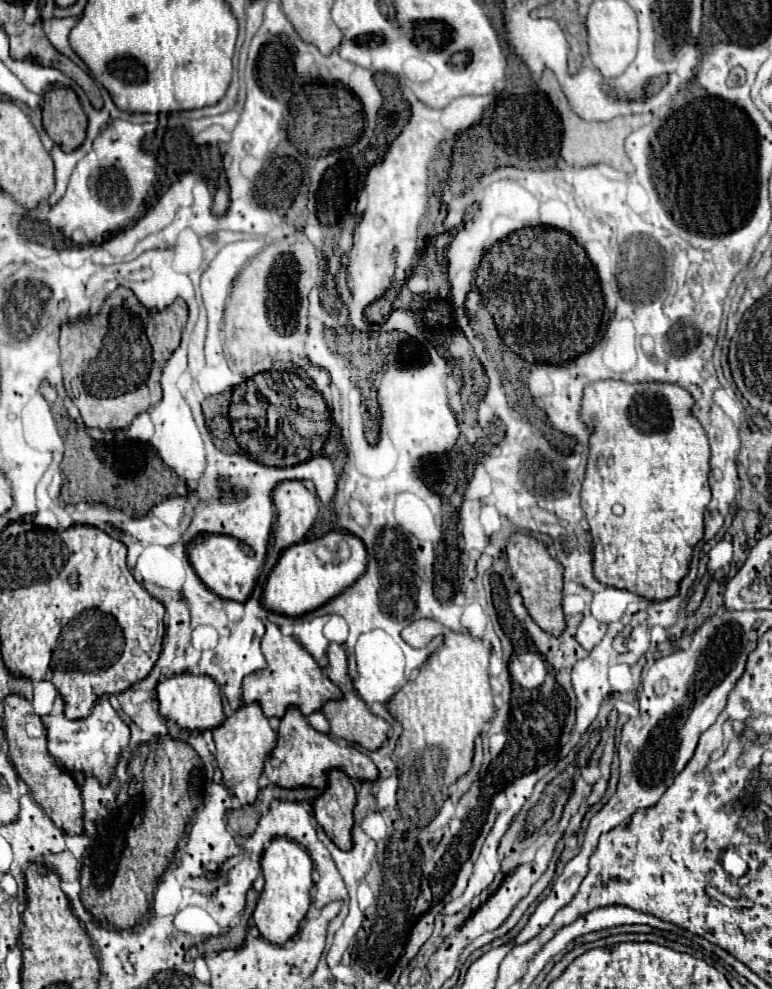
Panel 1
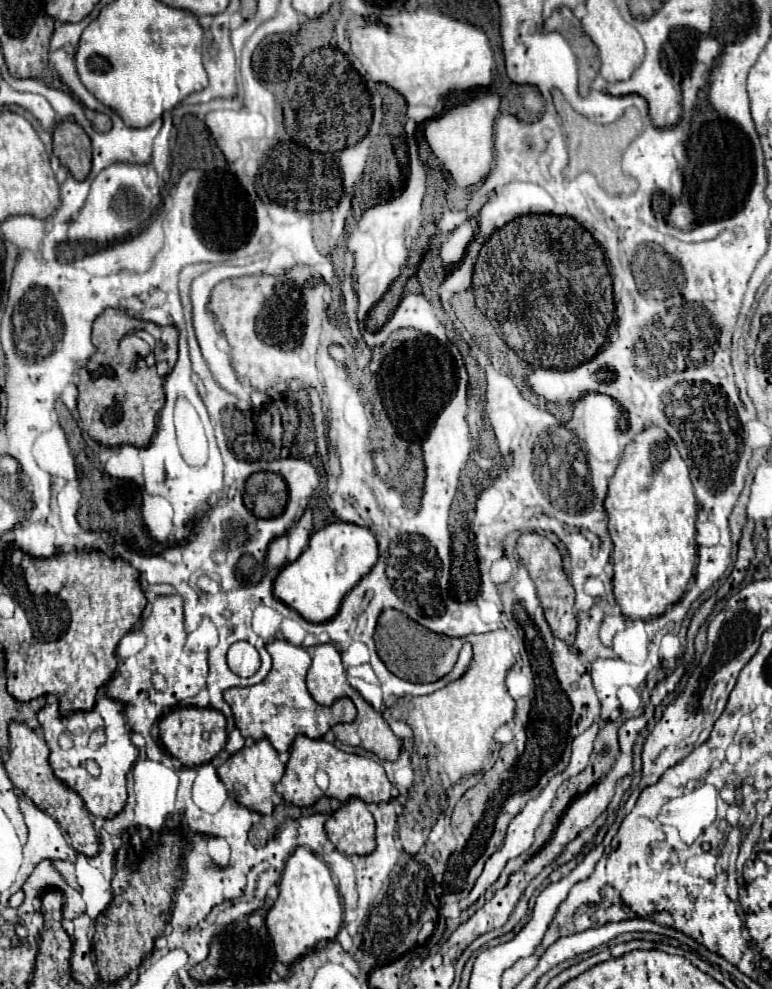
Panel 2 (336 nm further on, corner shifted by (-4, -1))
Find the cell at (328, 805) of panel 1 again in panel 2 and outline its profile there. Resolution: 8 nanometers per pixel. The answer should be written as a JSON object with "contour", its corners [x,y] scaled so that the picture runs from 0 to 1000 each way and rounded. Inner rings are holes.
{"contour":[[[452,808],[449,814],[426,824],[421,832],[429,852],[449,865],[478,865],[486,860],[486,828],[468,808]]]}

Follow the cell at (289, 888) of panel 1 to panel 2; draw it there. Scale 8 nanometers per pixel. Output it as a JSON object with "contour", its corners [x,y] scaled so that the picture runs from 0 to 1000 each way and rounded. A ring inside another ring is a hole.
{"contour":[[[385,856],[382,862],[372,869],[361,893],[361,907],[348,919],[343,933],[356,956],[356,966],[369,976],[403,962],[411,953],[434,949],[444,933],[442,913],[426,877],[421,871],[416,871],[413,865],[395,856]]]}

